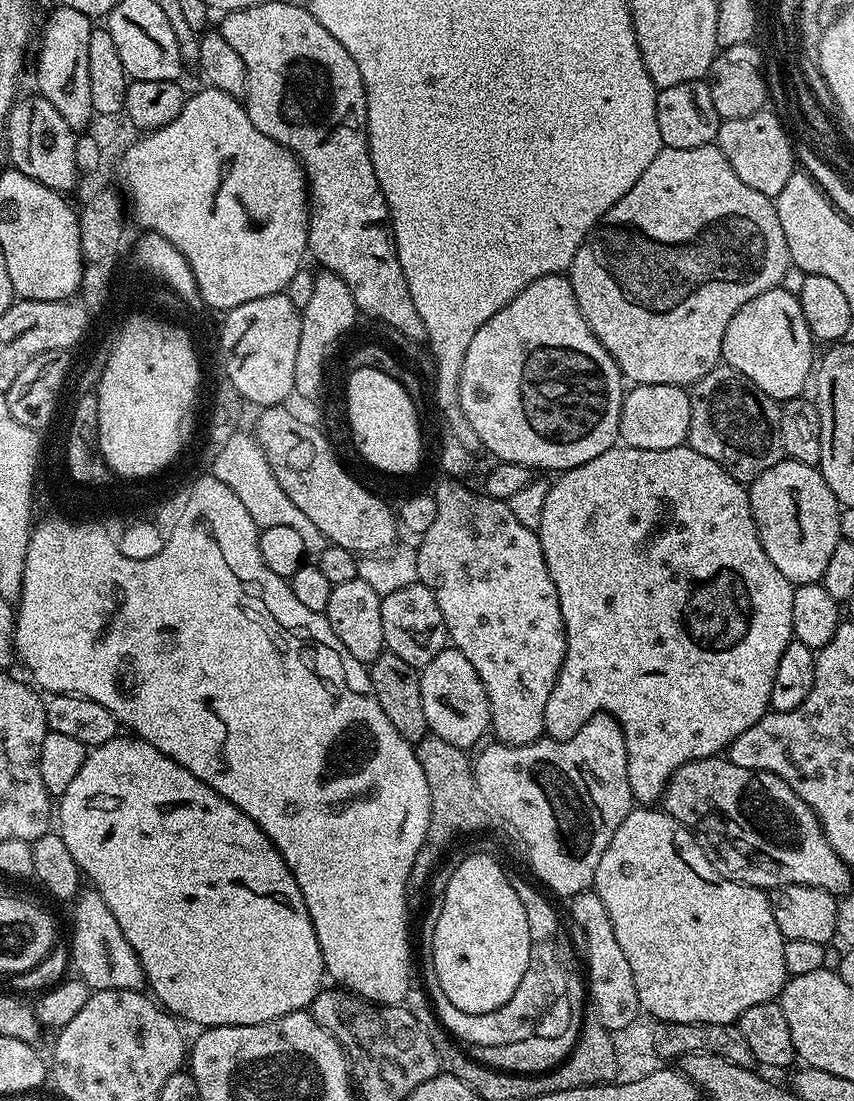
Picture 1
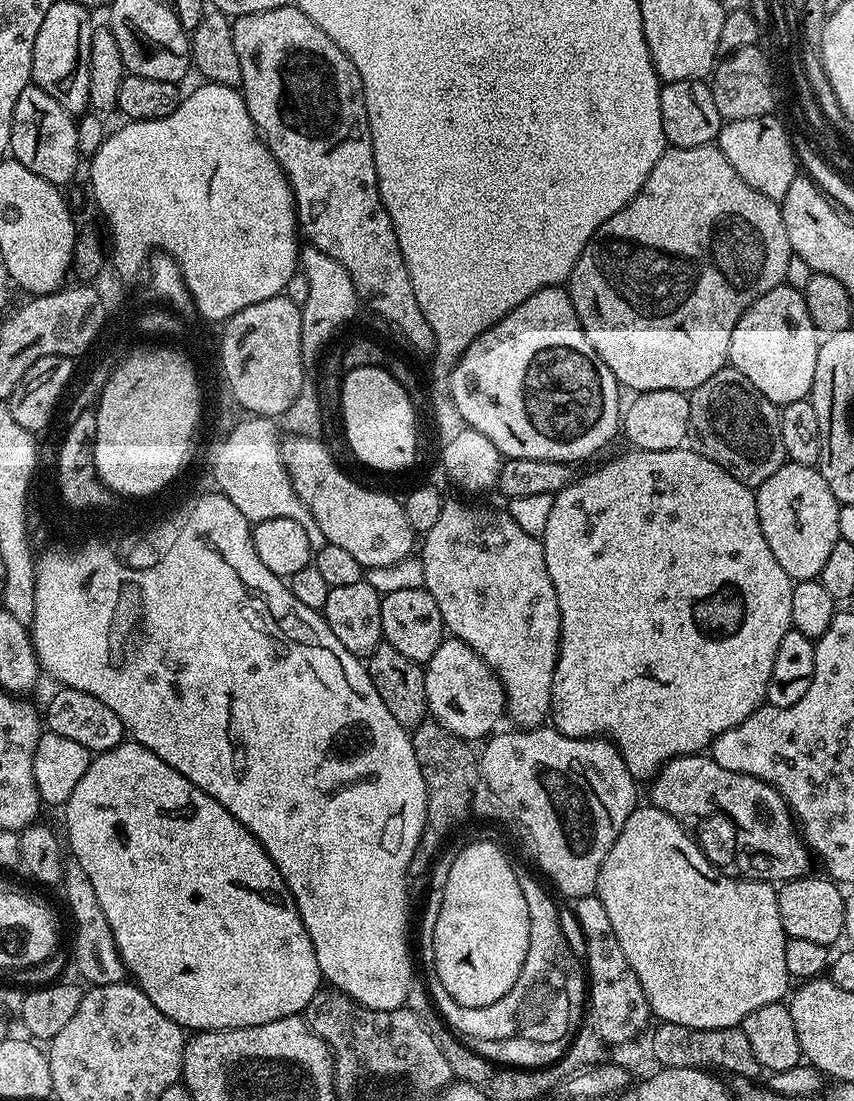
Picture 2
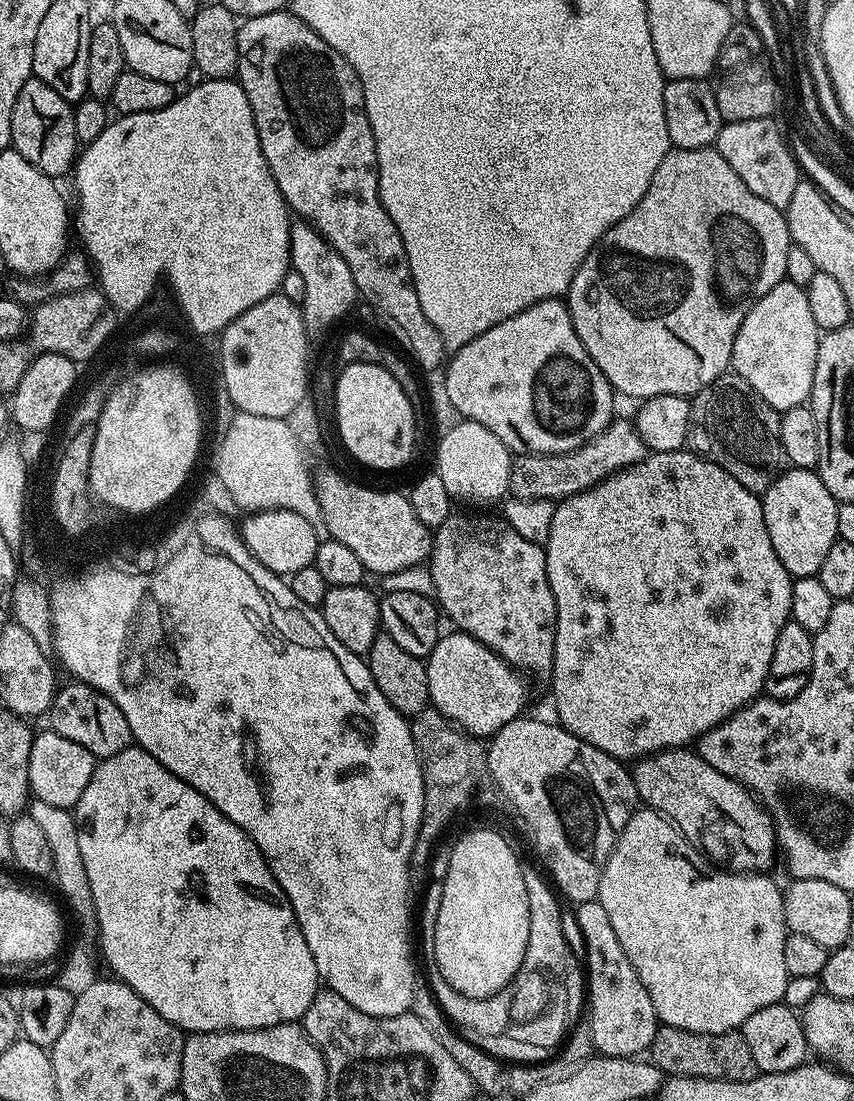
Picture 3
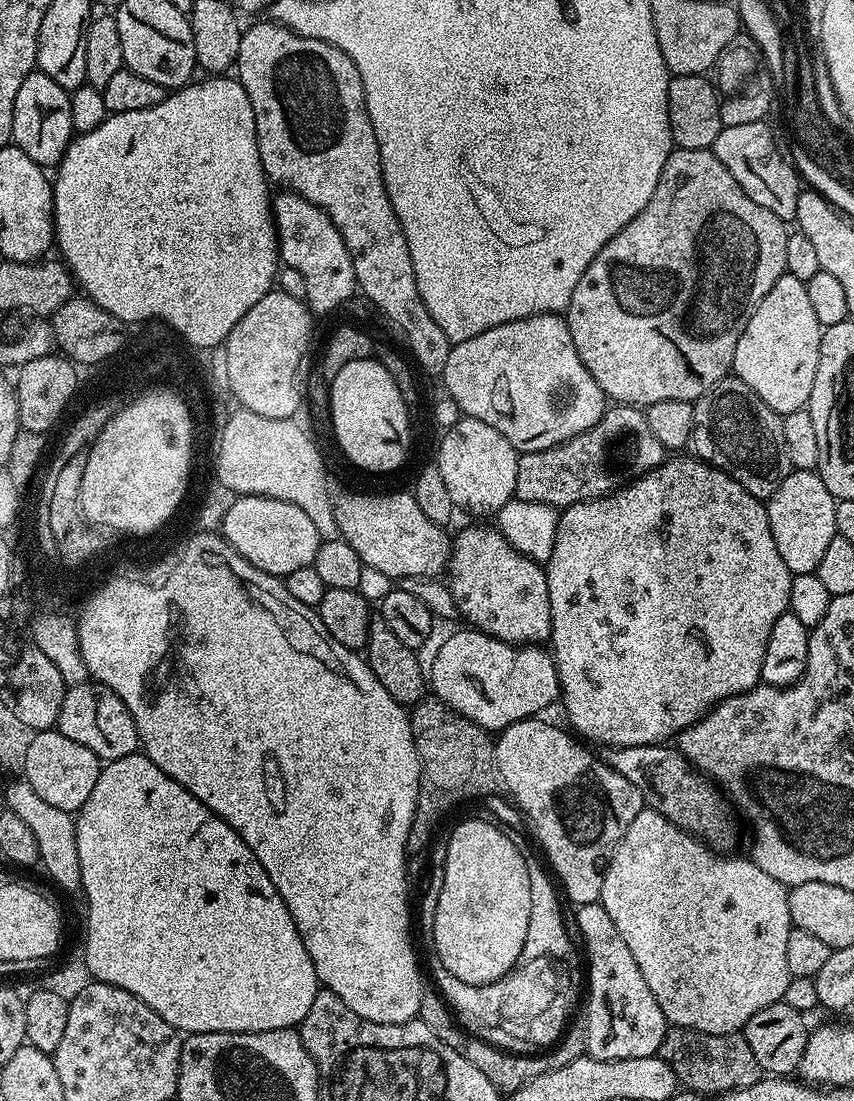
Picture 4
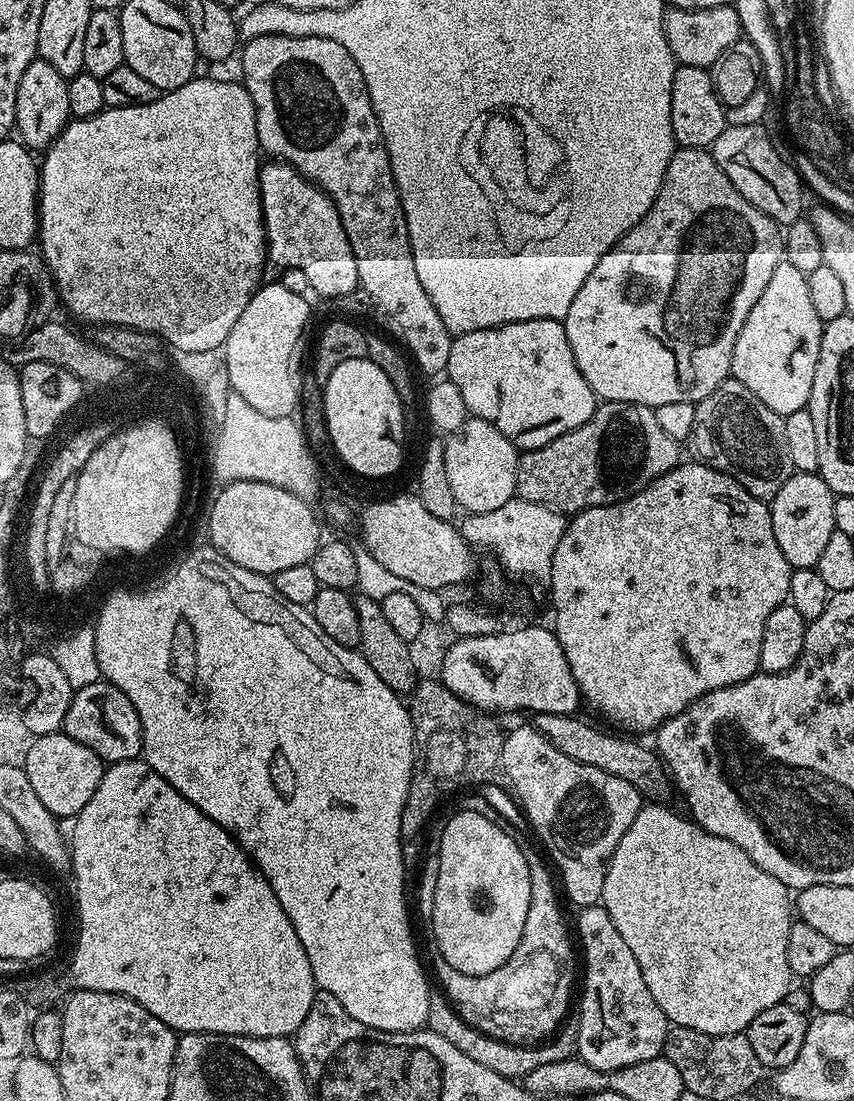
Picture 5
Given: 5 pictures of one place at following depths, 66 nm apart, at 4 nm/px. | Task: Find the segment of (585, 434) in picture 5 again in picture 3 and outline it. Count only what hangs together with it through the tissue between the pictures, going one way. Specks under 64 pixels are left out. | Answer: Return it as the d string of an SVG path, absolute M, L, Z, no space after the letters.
M613 419L590 442L562 454L534 454L526 452L517 455L512 462L508 491L513 500L551 500L559 502L592 488L608 476L621 472L631 464L643 460L646 455L644 442L631 419Z

